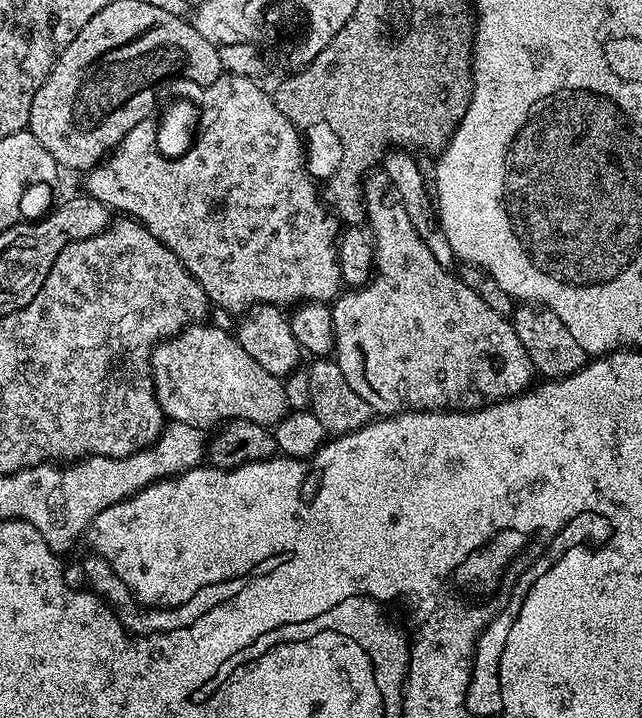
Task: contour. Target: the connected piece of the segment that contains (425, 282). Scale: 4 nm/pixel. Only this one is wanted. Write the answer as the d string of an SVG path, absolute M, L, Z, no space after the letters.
M376 170L367 175L362 184L362 198L365 217L372 228L372 243L375 249L375 271L372 279L363 288L355 290L341 291L335 300L331 301L332 325L334 326L334 338L336 347L334 349L334 359L336 365L346 374L346 382L350 382L350 387L356 391L366 402L370 402L373 413L381 417L390 416L397 412L407 412L409 410L423 410L425 412L438 412L441 410L471 410L473 408L484 408L488 404L496 404L500 400L506 400L509 396L515 396L527 389L533 383L534 369L530 358L526 354L526 346L518 342L518 334L514 330L509 317L498 314L498 310L490 310L466 282L462 282L455 271L446 269L434 254L430 254L430 249L426 247L426 242L418 238L418 230L414 230L406 210L402 206L402 194L394 189L394 184L390 182L387 175L382 170Z

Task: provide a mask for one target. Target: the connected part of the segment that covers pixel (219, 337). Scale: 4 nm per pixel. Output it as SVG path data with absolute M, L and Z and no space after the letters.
M203 323L192 324L177 336L157 344L152 351L152 385L167 419L186 422L205 430L211 429L211 424L220 426L230 420L249 420L275 426L289 411L281 377L262 370L262 366L258 366L258 362L254 362L254 358L242 350L231 331L204 327Z

